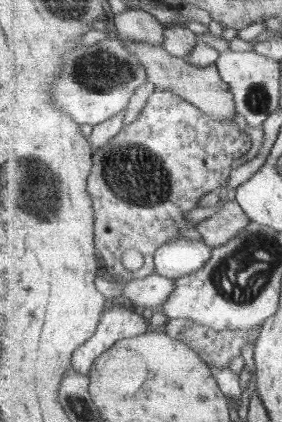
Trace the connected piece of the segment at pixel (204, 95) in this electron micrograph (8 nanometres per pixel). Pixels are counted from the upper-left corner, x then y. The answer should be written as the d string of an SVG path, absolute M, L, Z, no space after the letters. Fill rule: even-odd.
M124 42L127 50L145 66L147 79L156 87L174 91L217 120L233 120L236 112L238 113L235 95L231 92L229 83L221 76L217 63L208 67L198 67L188 63L185 58L172 55L163 46Z

